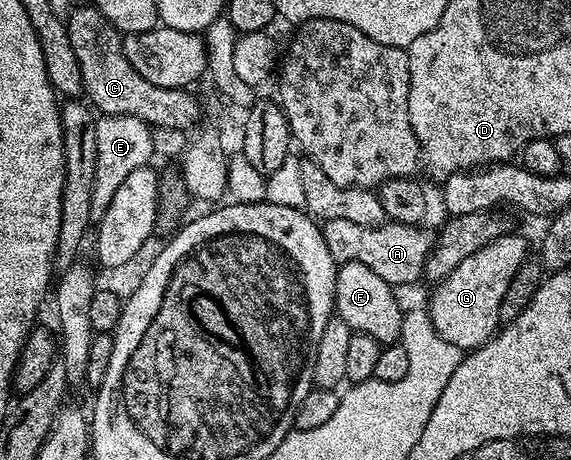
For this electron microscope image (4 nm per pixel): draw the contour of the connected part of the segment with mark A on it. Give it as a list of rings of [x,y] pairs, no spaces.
[[[330,219],[323,222],[322,228],[324,230],[324,238],[326,239],[326,247],[330,247],[330,255],[335,259],[337,263],[343,263],[345,261],[353,261],[354,263],[363,263],[364,266],[370,267],[370,271],[374,271],[374,275],[379,275],[381,279],[386,279],[386,283],[393,287],[401,287],[400,285],[412,285],[416,280],[421,280],[424,277],[424,264],[429,255],[432,254],[434,248],[434,237],[430,232],[427,233],[427,228],[418,225],[403,225],[397,221],[388,221],[382,225],[363,225],[362,223],[350,223],[346,219]]]

